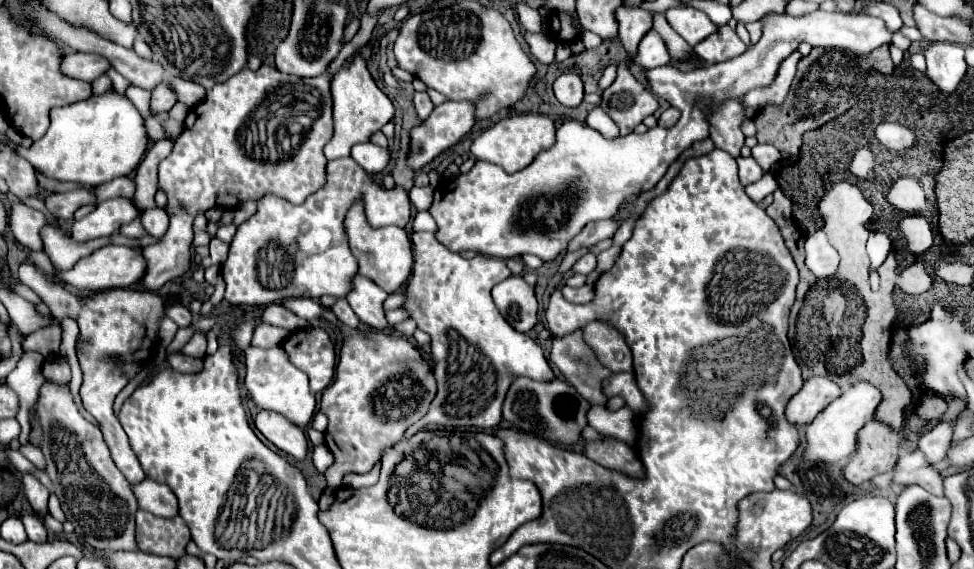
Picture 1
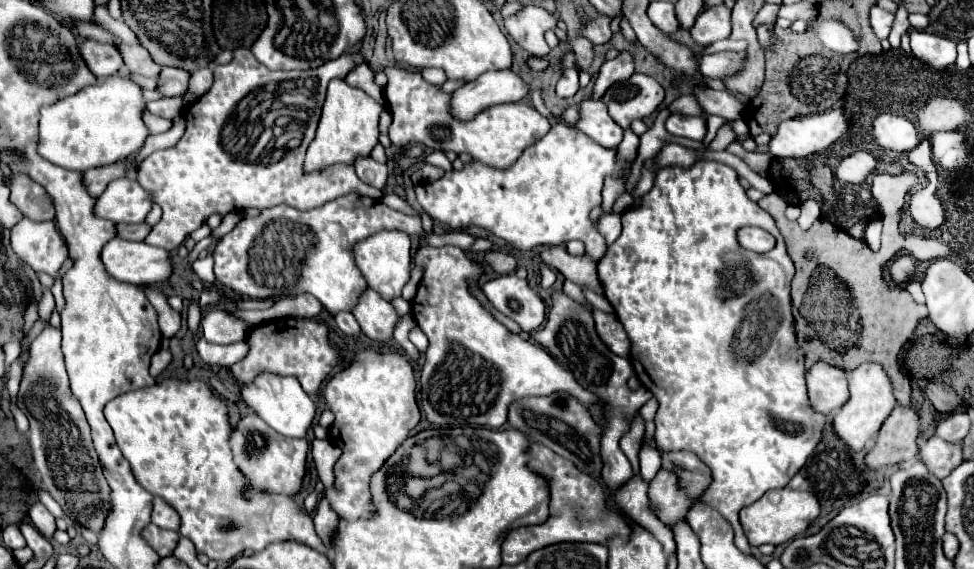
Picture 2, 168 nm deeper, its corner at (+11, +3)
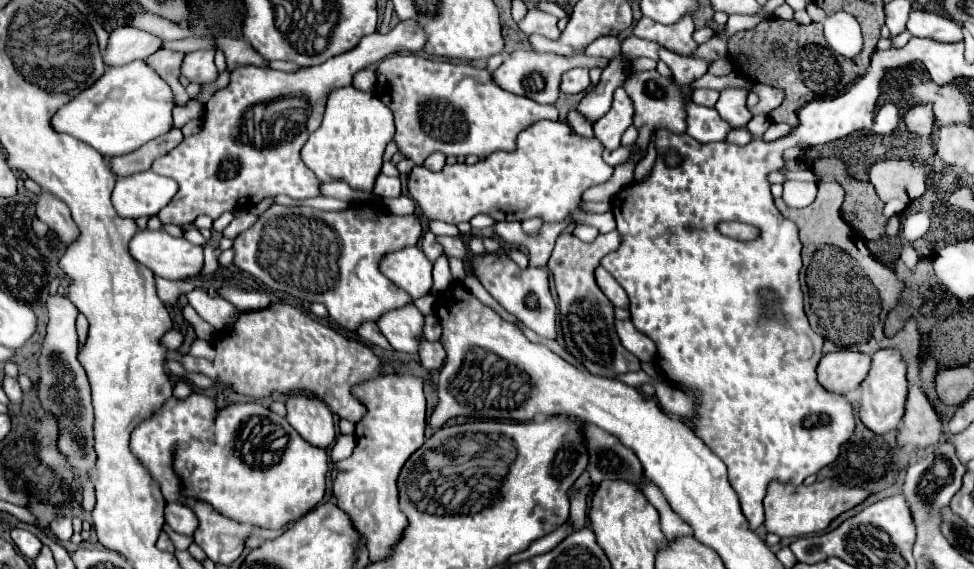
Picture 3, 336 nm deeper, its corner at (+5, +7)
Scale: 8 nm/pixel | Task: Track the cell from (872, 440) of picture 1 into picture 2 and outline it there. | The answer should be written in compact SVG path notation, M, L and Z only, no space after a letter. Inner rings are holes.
M894 407L882 423L874 447L864 457L866 467L870 471L876 471L886 465L896 465L904 459L914 459L918 453L918 427L920 421L912 407Z

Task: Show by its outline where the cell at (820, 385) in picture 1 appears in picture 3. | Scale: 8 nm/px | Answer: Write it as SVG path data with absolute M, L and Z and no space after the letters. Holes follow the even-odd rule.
M836 351L822 357L818 365L818 381L828 389L840 395L856 389L870 371L872 357L866 353Z

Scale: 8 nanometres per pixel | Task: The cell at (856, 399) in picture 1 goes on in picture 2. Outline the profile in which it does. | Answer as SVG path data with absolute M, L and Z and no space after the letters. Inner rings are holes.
M874 363L860 365L858 369L848 373L848 383L850 383L850 399L840 407L838 413L834 413L832 427L840 441L844 441L850 449L860 451L876 437L882 421L894 409L896 401L892 395L890 379L886 377L886 373L882 373L880 365L874 365Z

